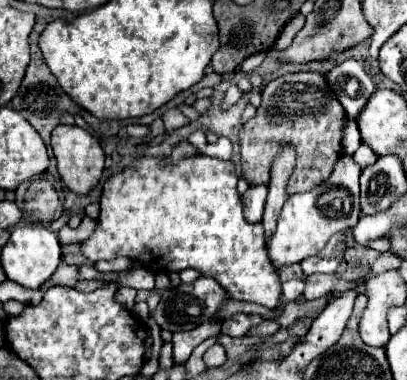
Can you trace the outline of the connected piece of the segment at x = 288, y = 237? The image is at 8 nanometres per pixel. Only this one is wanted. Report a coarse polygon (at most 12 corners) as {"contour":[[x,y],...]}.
{"contour":[[360,173],[290,195],[268,241],[276,269],[300,263],[360,219]]}

